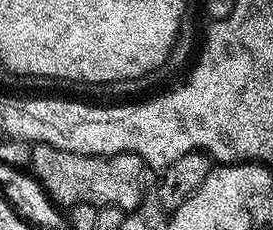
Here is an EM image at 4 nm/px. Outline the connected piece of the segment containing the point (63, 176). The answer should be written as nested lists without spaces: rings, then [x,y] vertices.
[[[41,142],[35,143],[32,146],[32,161],[30,163],[30,173],[33,178],[40,183],[41,188],[45,190],[48,194],[48,197],[56,204],[57,207],[60,208],[69,208],[78,204],[90,204],[97,208],[101,206],[113,206],[114,208],[118,208],[125,212],[131,212],[139,208],[142,203],[145,201],[144,198],[144,173],[146,173],[146,167],[144,165],[144,161],[138,157],[138,155],[133,154],[131,152],[126,154],[111,154],[110,156],[106,156],[103,158],[102,156],[90,156],[89,154],[79,154],[78,152],[66,152],[65,150],[59,150],[58,148],[54,148],[50,144],[42,144]]]

